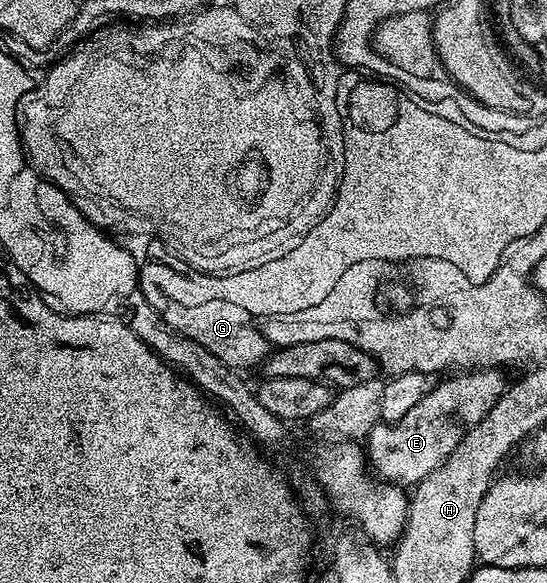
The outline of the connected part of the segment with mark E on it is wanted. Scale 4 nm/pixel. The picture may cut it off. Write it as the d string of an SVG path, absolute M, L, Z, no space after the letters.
M487 368L458 372L453 376L443 377L441 379L443 382L434 384L414 408L404 413L402 419L395 422L379 422L371 428L364 442L364 453L368 459L369 469L383 482L392 482L395 486L403 488L417 486L420 480L424 480L424 476L428 476L428 472L440 468L440 464L448 460L452 448L456 448L456 444L460 444L460 440L464 440L464 436L472 428L476 428L476 424L480 424L480 420L484 420L488 412L492 412L492 404L500 400L508 385L508 378L502 374L505 373L501 369Z

